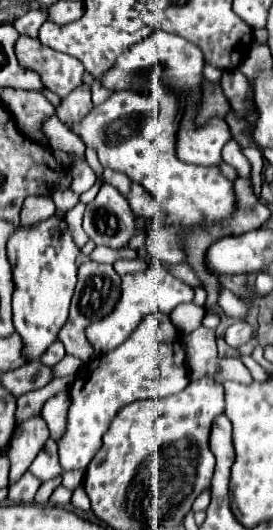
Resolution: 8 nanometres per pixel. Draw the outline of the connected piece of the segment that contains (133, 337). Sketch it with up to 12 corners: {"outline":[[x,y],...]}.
{"outline":[[151,313],[79,369],[65,471],[85,469],[121,407],[189,385],[181,335]]}

